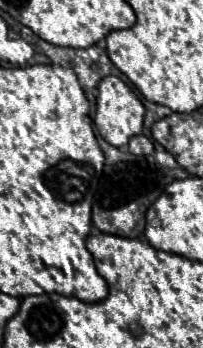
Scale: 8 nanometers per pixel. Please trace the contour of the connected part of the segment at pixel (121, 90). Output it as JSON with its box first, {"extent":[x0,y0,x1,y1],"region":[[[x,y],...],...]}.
{"extent":[95,76,145,148],"region":[[[107,76],[99,82],[99,96],[97,96],[97,114],[95,114],[95,126],[99,134],[117,148],[123,148],[129,144],[129,138],[141,134],[143,130],[143,116],[145,106],[139,102],[135,92],[117,76]]]}

